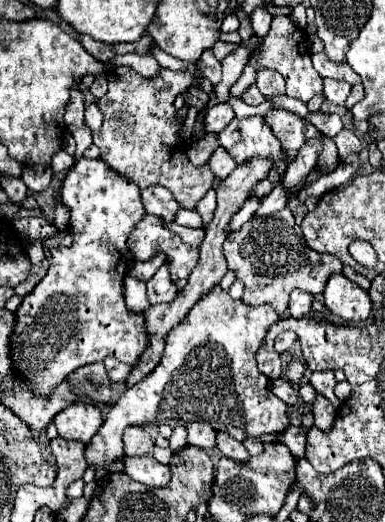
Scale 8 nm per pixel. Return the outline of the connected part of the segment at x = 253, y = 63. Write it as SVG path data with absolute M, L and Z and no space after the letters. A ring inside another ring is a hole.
M272 22L272 30L264 38L262 46L258 50L254 50L254 54L250 56L242 76L230 88L230 96L242 98L242 94L256 82L256 74L260 68L274 68L276 72L280 72L282 78L286 80L286 94L292 98L306 102L318 94L324 94L324 80L314 70L312 60L310 60L310 40L308 40L306 32L298 30L298 26L294 22Z

